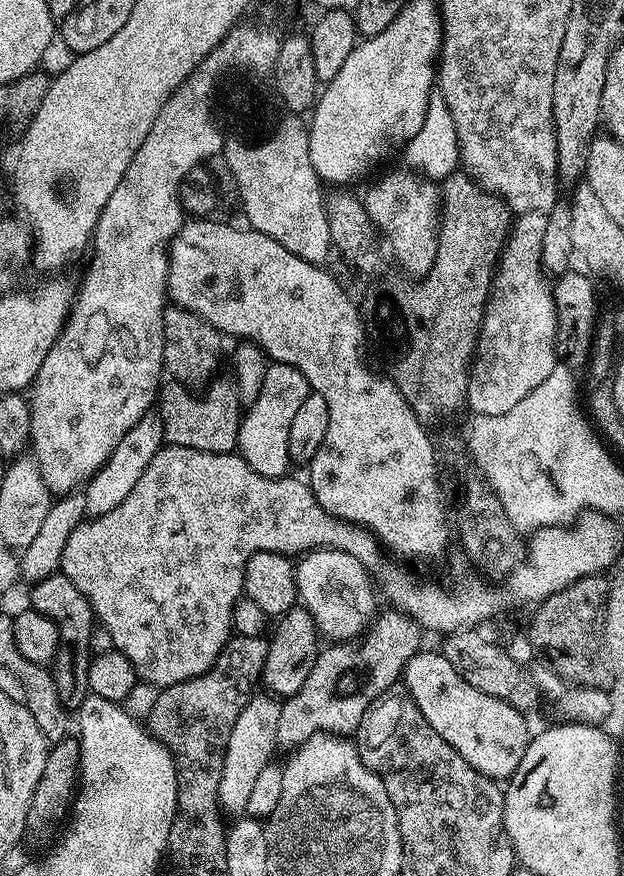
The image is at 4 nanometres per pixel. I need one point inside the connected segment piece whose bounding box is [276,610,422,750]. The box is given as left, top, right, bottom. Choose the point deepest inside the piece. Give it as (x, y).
(346, 680)

